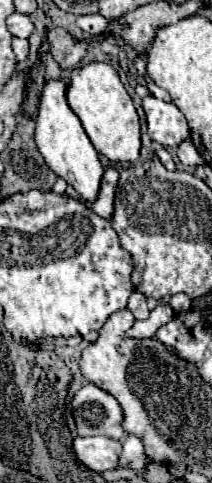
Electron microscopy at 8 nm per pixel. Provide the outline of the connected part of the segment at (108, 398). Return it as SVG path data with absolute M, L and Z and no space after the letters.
M83 386L75 394L71 406L79 436L107 436L115 440L127 436L123 430L125 416L121 404L99 386Z

